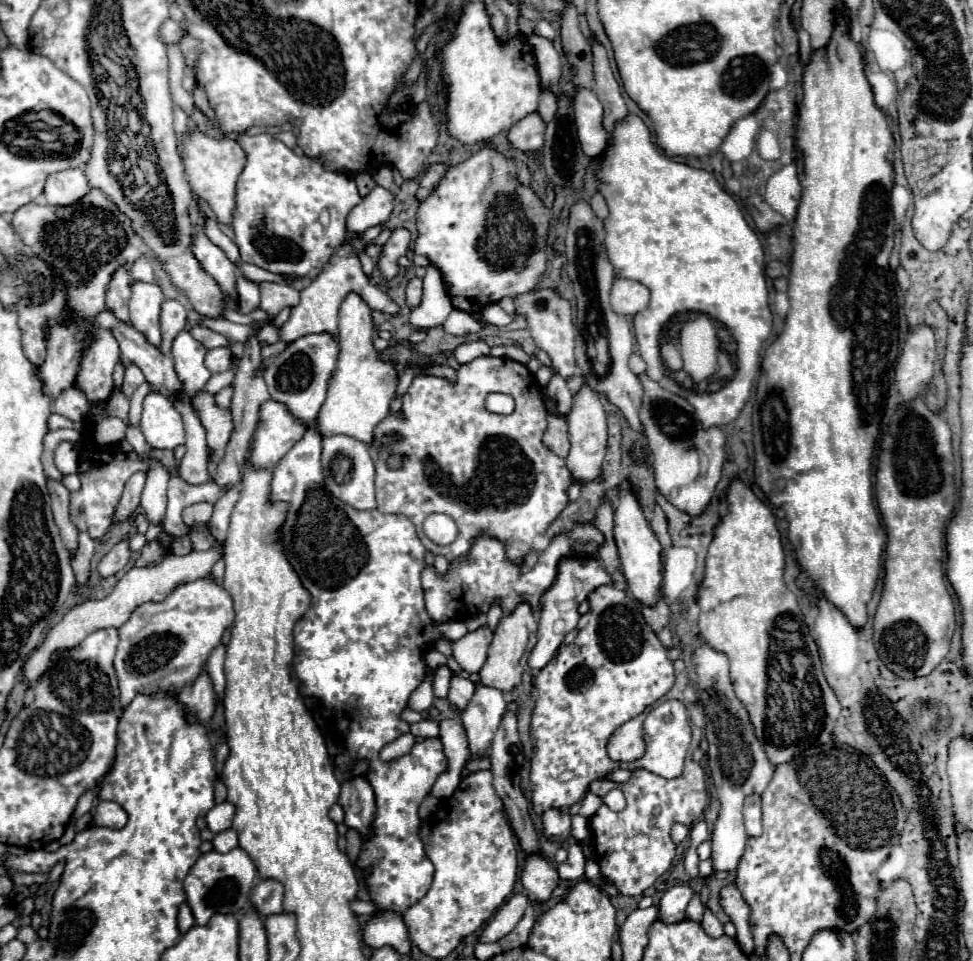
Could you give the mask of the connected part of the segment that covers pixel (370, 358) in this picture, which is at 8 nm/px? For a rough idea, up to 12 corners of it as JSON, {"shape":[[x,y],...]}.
{"shape":[[359,293],[339,307],[321,435],[371,443],[397,387]]}

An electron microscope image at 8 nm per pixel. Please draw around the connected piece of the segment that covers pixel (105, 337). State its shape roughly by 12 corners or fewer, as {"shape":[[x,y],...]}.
{"shape":[[95,327],[75,381],[95,405],[113,391],[119,345]]}

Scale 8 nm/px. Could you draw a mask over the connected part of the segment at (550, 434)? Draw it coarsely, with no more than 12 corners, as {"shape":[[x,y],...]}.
{"shape":[[549,415],[543,443],[567,457],[569,433],[563,417]]}

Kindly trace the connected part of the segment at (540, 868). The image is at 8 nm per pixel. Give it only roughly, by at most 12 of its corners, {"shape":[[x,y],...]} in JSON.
{"shape":[[531,855],[521,883],[531,903],[549,901],[559,875],[545,857]]}

